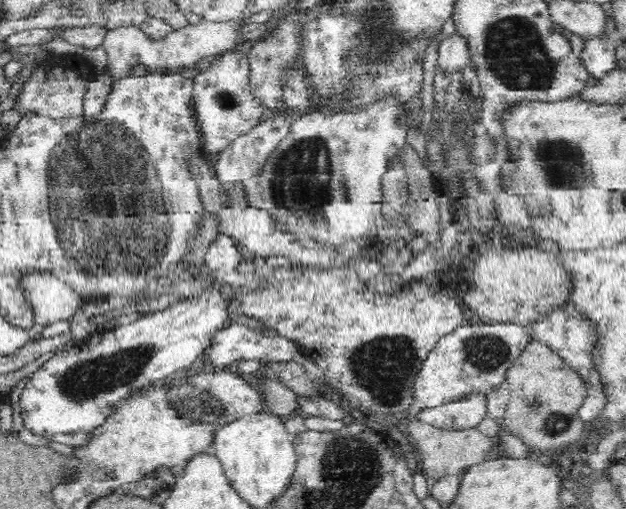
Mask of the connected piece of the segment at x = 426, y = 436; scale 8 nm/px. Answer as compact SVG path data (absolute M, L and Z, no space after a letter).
M418 418L404 420L402 427L420 459L424 476L430 482L440 480L442 476L448 476L448 474L464 474L469 466L484 462L491 448L498 446L496 440L482 434L477 427L448 430L436 428L435 425L422 422Z

